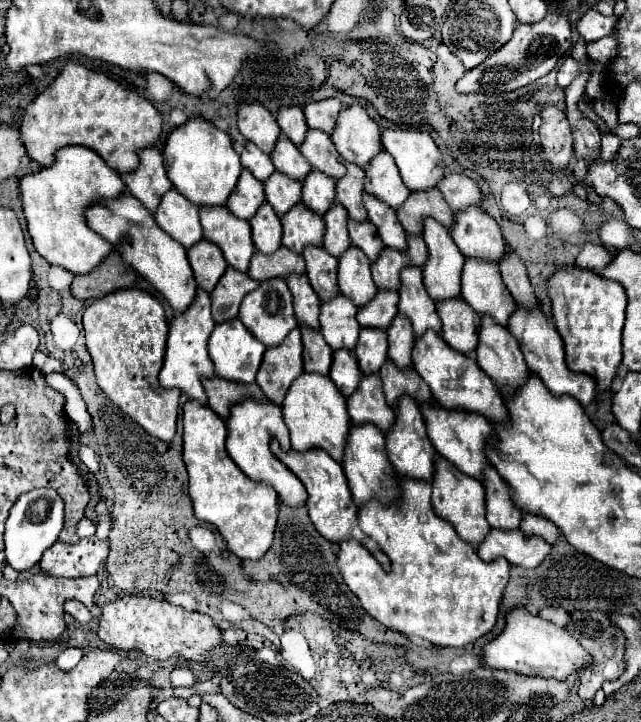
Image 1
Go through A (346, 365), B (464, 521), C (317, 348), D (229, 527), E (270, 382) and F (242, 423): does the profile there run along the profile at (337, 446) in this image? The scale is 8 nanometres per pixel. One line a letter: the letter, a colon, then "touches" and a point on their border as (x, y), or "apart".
A: touches (337, 387)
B: apart
C: touches (316, 374)
D: apart
E: touches (289, 387)
F: touches (286, 426)

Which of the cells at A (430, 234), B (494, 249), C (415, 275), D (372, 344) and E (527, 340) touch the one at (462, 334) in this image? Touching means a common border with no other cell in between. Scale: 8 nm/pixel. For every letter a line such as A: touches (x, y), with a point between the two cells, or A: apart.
A: touches (447, 299)
B: apart
C: touches (439, 317)
D: apart
E: apart

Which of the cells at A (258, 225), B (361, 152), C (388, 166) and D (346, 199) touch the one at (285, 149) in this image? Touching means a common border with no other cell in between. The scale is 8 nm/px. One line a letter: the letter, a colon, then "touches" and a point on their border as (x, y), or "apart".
A: apart
B: apart
C: apart
D: apart

